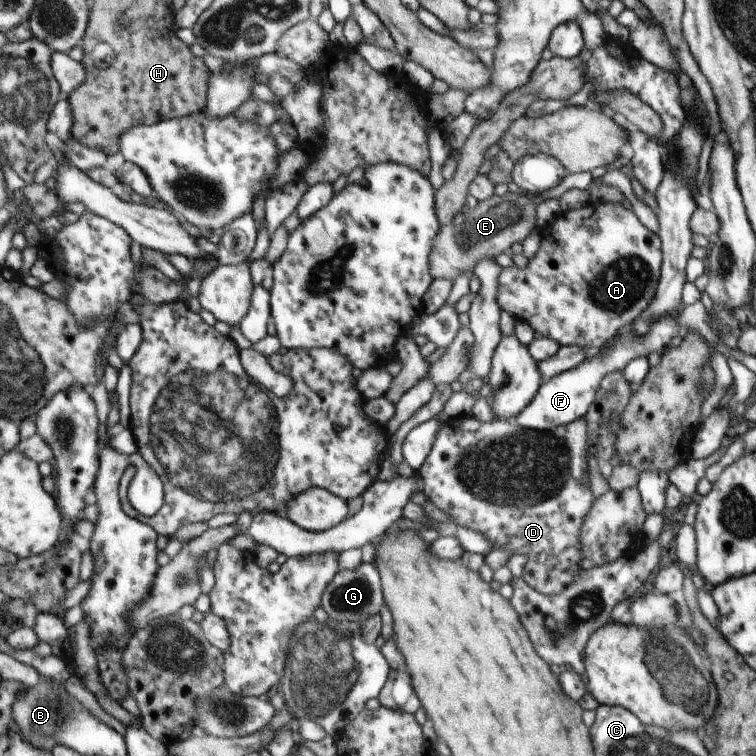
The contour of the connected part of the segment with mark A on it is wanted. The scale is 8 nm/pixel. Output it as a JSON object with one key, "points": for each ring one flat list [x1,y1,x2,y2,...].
{"points":[[587,202,580,208,559,212,553,218,541,235,540,245,535,257,528,260,525,268,519,269,512,266,500,270,496,301,501,311,508,312,515,319,527,321,535,332,539,332,543,337,549,337,559,346,577,345,590,350,597,350,607,344,607,341,613,338,621,327,627,327,648,308,648,304,655,296,656,284,659,282,661,262,663,262,663,250,660,248,660,237,647,230,632,210,624,208,621,203]]}

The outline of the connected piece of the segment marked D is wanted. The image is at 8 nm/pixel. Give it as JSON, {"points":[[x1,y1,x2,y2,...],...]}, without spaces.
{"points":[[470,414,457,417,440,426,430,453,417,470,423,480,422,492,433,506,451,516,450,521,454,524,481,532,493,544,493,549,506,550,511,554,525,554,527,560,522,568,521,579,538,593,558,595,568,584,575,580,580,568,586,565,584,553,580,549,580,528,583,527,585,515,588,514,588,510,593,504,593,496,589,492,589,482,587,482,587,460,585,460,585,454,587,454,585,448,587,448,588,443,587,432,587,422,583,419,575,419,565,426,541,432,521,428,517,423,505,419,484,423,473,418]]}

